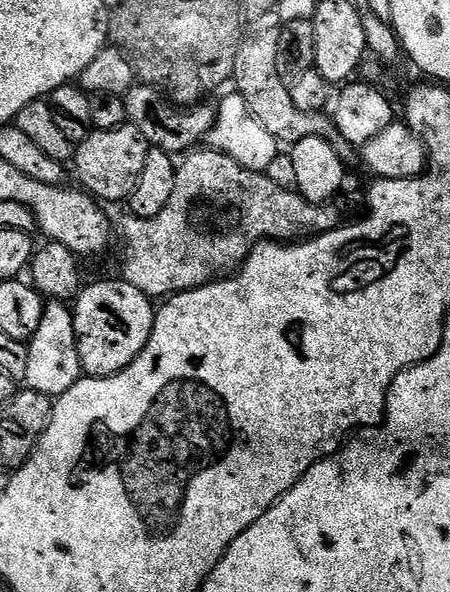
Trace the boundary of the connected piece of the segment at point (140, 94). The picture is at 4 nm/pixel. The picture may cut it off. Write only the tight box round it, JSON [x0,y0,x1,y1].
[123,84,217,156]

